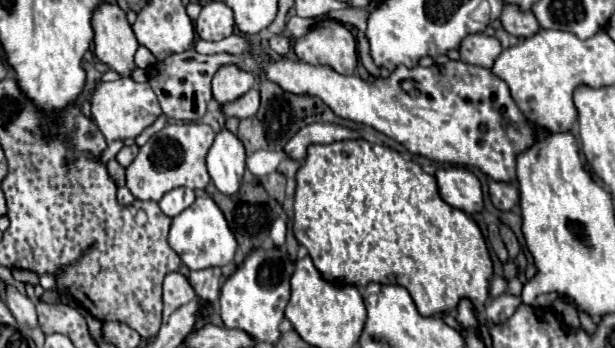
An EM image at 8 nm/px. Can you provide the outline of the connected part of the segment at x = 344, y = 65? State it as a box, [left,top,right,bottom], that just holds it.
[292,20,356,76]

